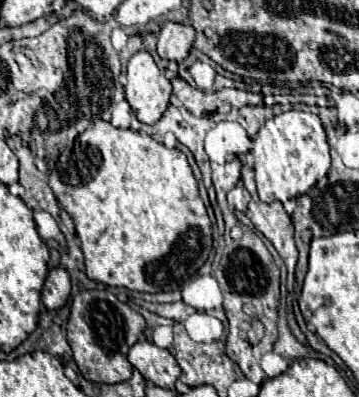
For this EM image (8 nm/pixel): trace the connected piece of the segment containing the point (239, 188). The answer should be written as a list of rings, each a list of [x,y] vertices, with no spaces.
[[[239,181],[236,187],[227,193],[227,201],[229,207],[234,207],[236,211],[246,212],[251,195],[243,186],[242,181]]]

